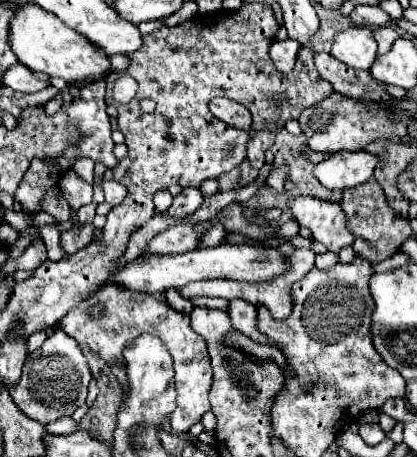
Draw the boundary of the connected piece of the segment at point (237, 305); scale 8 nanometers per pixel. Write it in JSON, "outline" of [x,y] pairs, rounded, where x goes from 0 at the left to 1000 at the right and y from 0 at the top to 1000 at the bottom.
{"outline":[[[556,656],[552,661],[552,674],[547,674],[547,687],[556,696],[556,713],[590,731],[595,740],[604,740],[609,748],[619,753],[638,753],[638,757],[652,757],[647,744],[638,744],[628,735],[628,726],[619,726],[619,713],[614,713],[614,670],[604,670],[600,661],[590,656]]]}

